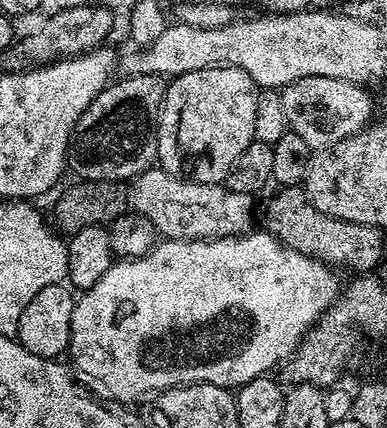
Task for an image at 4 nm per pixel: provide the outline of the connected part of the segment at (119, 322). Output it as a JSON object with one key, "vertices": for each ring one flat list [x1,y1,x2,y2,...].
{"vertices":[[249,232,238,234,234,238,203,238,202,240,178,240,169,238,157,241,156,245,143,254,141,258,126,258,113,261,102,278,89,290,83,291,76,298,74,316,70,324,70,340,67,353,72,354,71,365,75,367,85,379,93,378,101,382,108,389,109,399,120,404,132,404,143,394,155,395,162,390,169,390,175,386,189,386,190,384,214,384,225,388,239,388,250,380,263,378,272,369,289,361,296,347,303,340,304,335,320,320,321,314,329,310,332,303,340,297,342,285,336,279,337,271,325,262,306,256,286,244,282,244,272,234,267,232]]}

